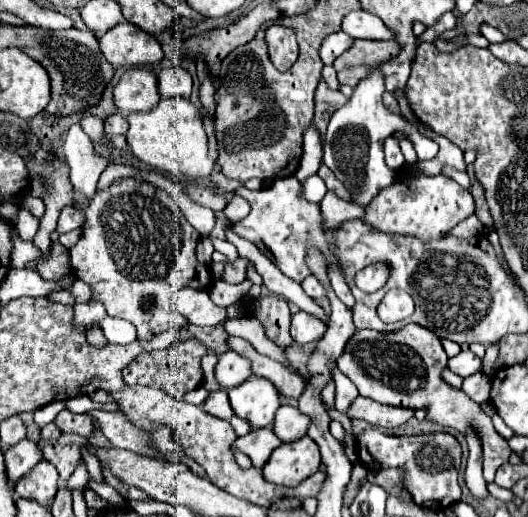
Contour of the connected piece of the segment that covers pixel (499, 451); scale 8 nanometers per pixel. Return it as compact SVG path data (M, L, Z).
M405 325L395 333L379 333L371 329L355 331L347 341L343 355L337 359L337 367L355 383L359 395L375 399L383 405L421 409L427 405L427 419L443 427L453 427L465 433L467 425L473 425L483 441L483 475L485 481L493 481L499 465L509 461L511 447L493 429L491 419L481 411L479 403L471 401L461 389L449 387L441 379L441 371L447 365L447 355L441 341L421 325Z

